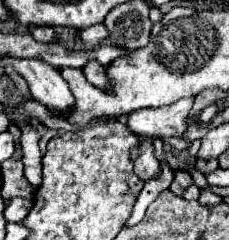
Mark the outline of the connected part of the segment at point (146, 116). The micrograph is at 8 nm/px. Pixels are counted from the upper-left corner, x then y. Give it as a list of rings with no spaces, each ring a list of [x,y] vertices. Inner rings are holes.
[[[183,98],[161,108],[141,108],[127,114],[127,128],[141,138],[179,136],[187,128],[187,110],[193,98]]]

